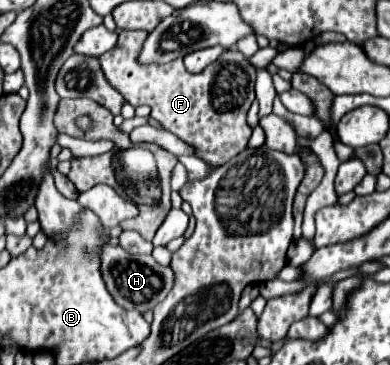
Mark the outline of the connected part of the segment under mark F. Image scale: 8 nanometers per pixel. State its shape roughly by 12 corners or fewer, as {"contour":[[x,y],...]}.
{"contour":[[144,30],[99,57],[133,107],[215,167],[247,147],[257,69],[239,49],[201,73],[141,63]]}

